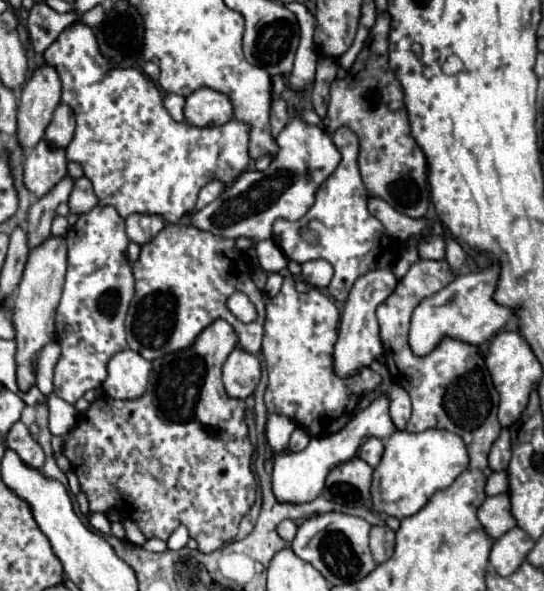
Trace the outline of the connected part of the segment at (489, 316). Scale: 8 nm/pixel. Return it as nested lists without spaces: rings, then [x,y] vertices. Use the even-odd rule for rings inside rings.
[[[492,264],[490,268],[486,268],[482,272],[456,276],[440,292],[424,298],[412,312],[410,334],[408,334],[412,352],[416,356],[426,356],[444,338],[454,338],[454,340],[460,340],[460,342],[466,342],[472,346],[480,346],[482,342],[490,340],[512,316],[512,310],[508,310],[506,306],[500,306],[492,300],[492,294],[496,290],[496,280],[498,280],[498,266]]]

